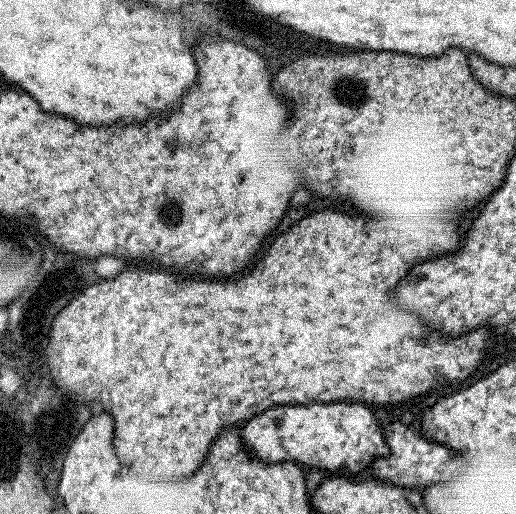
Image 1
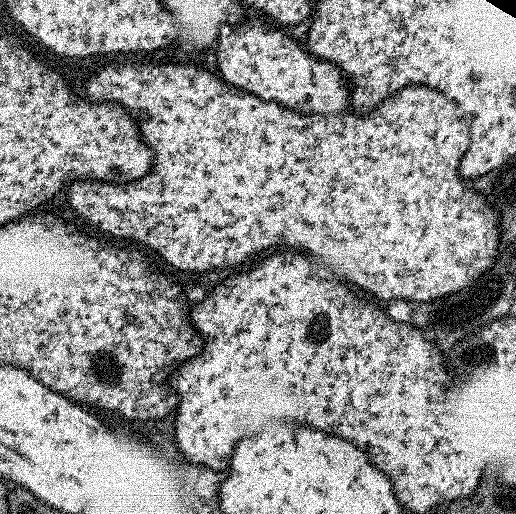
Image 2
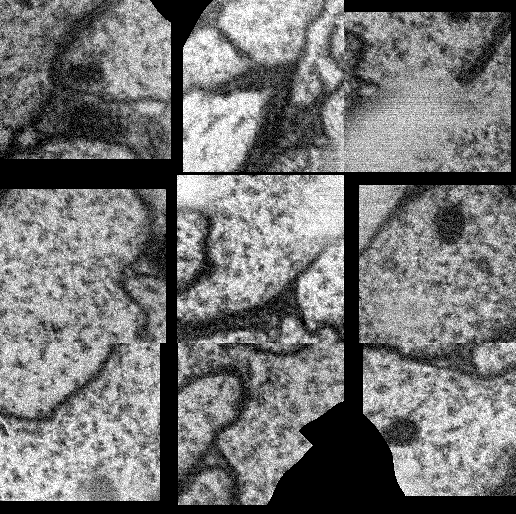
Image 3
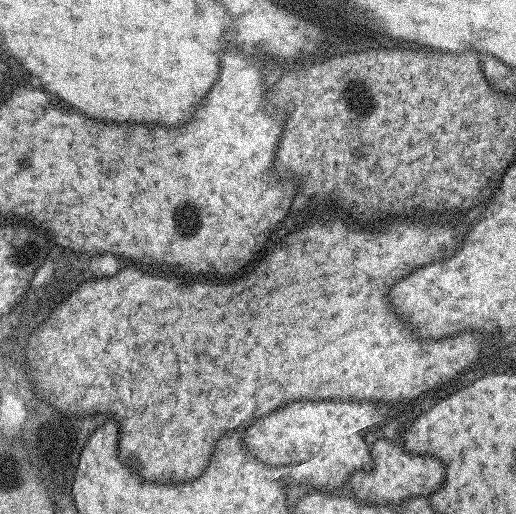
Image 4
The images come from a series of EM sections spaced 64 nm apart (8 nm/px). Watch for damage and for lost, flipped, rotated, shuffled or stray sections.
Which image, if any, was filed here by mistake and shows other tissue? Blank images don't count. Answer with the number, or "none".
none

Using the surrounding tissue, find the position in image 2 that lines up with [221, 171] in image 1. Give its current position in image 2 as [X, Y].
[254, 350]

